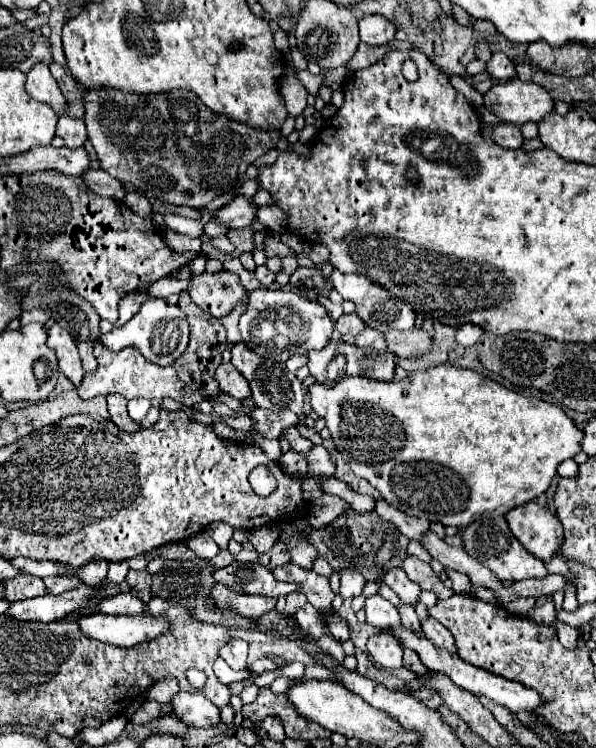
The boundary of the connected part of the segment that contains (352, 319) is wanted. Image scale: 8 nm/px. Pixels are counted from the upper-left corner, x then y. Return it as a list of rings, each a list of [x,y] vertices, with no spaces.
[[[343,314],[343,316],[335,322],[335,330],[337,330],[339,334],[351,332],[353,336],[357,336],[363,328],[365,328],[365,322],[363,322],[357,314]]]

